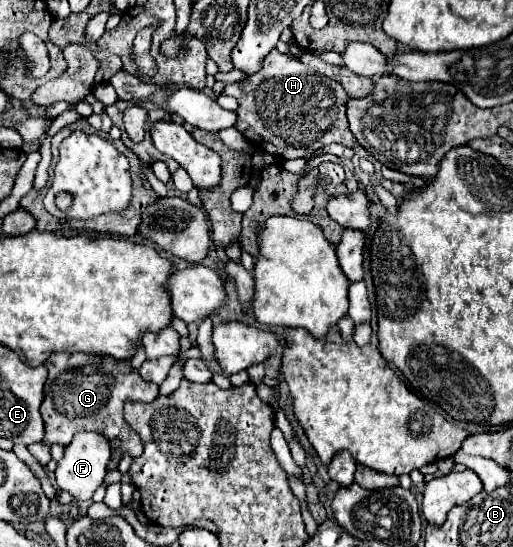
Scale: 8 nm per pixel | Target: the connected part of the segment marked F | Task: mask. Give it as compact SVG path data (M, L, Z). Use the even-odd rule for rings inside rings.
M76 433L70 445L64 449L64 457L56 467L56 483L62 491L74 495L76 501L86 501L100 487L106 477L106 463L110 461L110 443L100 433Z

